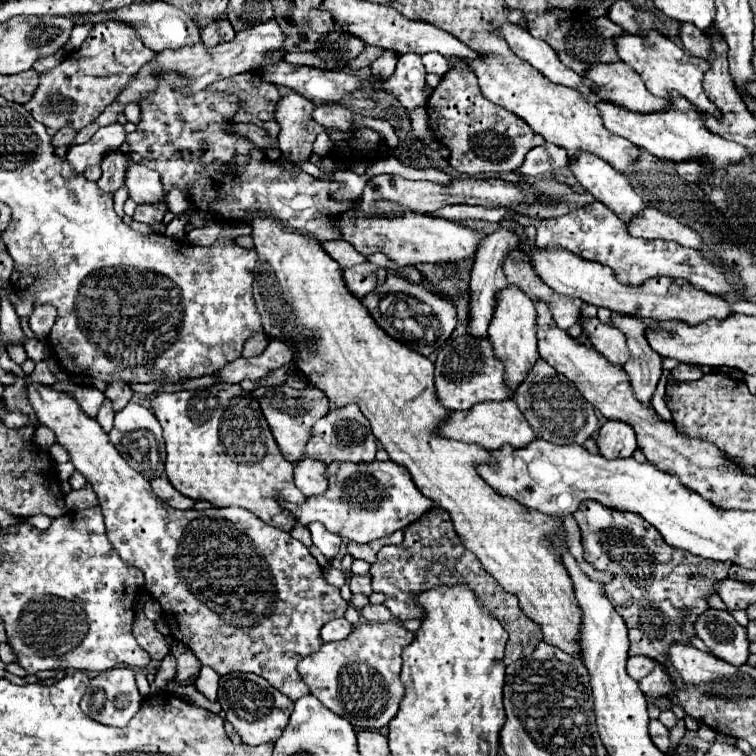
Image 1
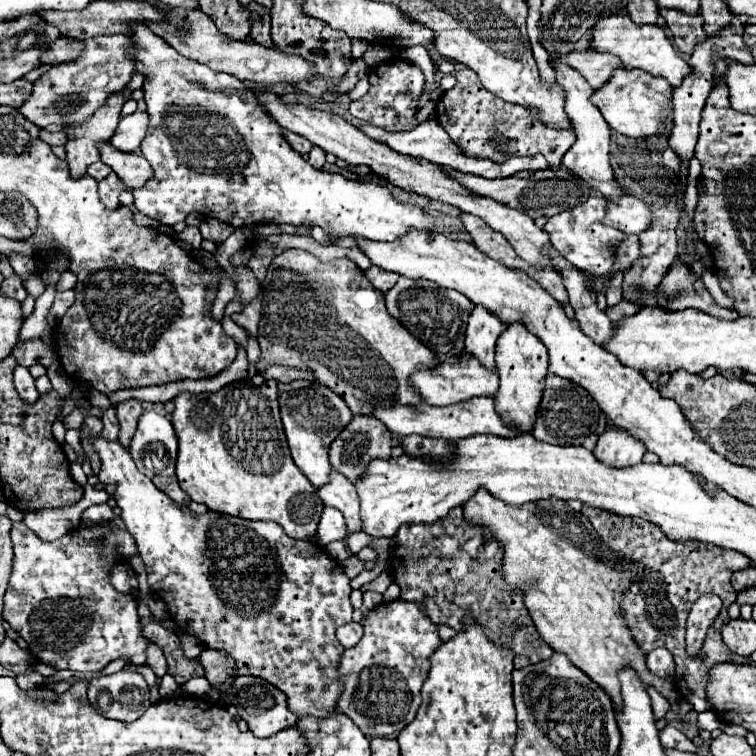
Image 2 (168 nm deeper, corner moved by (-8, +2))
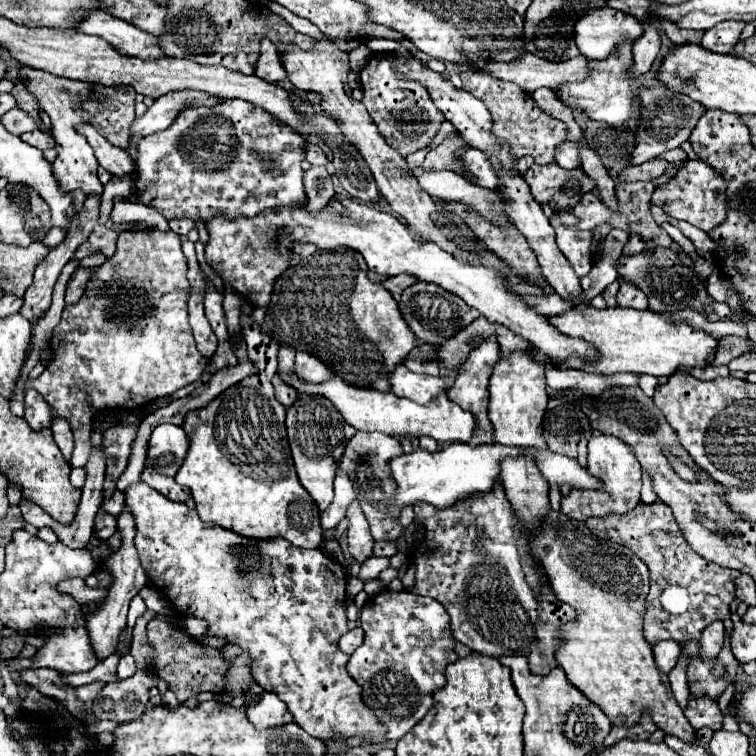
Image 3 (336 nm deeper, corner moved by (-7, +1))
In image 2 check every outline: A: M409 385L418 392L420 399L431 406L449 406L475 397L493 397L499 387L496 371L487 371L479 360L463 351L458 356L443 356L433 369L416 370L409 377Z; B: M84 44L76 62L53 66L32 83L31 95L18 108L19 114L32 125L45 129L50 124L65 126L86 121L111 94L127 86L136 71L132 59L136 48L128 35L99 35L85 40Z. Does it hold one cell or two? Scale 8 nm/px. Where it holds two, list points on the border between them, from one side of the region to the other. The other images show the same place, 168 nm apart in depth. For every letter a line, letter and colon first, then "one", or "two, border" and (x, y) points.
A: one
B: one

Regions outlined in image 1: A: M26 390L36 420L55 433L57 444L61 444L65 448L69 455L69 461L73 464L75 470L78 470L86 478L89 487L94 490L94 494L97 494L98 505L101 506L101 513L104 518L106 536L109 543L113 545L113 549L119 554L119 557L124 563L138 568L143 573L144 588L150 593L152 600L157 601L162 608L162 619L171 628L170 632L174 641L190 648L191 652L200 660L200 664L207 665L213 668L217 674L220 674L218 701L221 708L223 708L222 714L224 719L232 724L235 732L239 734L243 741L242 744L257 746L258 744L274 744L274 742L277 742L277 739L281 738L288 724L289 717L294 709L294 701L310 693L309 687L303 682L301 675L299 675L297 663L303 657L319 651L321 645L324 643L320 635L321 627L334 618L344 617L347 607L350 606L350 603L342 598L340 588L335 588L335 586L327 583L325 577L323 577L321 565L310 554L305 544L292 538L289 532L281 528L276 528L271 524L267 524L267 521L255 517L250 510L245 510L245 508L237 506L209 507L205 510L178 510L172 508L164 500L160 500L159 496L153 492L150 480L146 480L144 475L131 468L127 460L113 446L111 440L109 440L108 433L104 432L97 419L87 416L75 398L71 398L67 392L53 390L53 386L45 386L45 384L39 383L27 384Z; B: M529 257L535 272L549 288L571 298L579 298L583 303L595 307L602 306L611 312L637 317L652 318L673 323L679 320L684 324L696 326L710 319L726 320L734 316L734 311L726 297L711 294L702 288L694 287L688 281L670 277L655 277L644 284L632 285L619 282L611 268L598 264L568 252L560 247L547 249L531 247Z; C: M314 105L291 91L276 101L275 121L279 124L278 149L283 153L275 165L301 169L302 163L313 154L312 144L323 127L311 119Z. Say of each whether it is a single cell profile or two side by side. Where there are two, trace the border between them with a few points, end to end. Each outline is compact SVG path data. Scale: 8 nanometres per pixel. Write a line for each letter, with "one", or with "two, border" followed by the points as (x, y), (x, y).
A: two, border (220, 676), (233, 671), (256, 673), (264, 677), (293, 701)
B: one
C: one

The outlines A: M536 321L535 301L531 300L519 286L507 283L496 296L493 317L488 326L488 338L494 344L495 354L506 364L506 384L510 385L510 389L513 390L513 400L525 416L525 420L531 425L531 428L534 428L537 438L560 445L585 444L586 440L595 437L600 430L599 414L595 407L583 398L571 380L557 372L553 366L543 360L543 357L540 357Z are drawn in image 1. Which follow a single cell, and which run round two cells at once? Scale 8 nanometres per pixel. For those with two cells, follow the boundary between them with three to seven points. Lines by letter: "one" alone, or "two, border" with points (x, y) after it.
A: two, border (539, 356), (522, 382), (513, 390)

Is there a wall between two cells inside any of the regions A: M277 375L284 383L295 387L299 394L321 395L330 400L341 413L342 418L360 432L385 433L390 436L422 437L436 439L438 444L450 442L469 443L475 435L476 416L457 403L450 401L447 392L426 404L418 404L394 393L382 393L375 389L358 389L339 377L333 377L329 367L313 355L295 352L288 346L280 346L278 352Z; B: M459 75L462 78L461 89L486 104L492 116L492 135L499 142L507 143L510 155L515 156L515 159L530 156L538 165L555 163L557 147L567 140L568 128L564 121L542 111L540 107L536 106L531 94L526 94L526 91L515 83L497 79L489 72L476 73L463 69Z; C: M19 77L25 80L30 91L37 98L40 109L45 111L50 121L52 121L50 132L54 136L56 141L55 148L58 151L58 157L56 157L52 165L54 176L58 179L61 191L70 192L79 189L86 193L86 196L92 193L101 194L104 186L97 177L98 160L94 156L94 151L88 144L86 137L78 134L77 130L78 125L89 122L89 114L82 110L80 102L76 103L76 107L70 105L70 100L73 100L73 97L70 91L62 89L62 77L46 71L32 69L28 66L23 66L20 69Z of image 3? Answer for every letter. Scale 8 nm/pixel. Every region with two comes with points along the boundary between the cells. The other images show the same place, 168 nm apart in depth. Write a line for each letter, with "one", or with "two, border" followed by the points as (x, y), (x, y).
A: two, border (295, 352), (293, 374), (297, 378), (317, 383), (333, 377)
B: one
C: one

